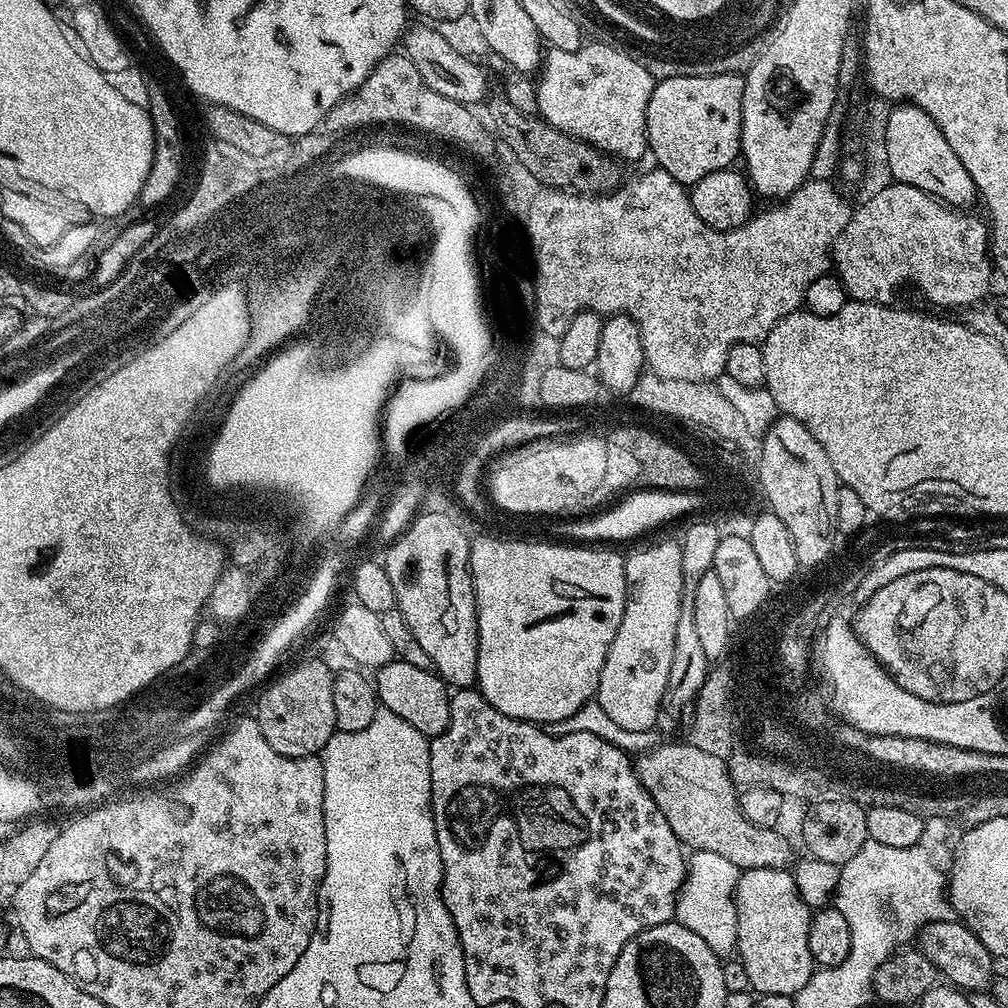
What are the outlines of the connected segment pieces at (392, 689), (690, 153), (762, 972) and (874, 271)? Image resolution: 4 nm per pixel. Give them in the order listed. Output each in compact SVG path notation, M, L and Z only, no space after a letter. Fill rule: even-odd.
M393 658L386 666L375 669L374 687L379 707L398 714L402 722L410 722L422 735L431 738L446 730L450 722L450 688L435 671L419 669Z
M723 72L717 76L674 76L661 79L653 87L650 94L650 102L646 106L646 134L648 135L648 146L651 159L656 159L655 163L663 168L665 172L670 173L679 184L691 186L697 184L706 174L714 174L722 171L723 168L732 168L737 163L740 156L740 135L742 134L742 94L744 93L743 75L734 72Z
M783 868L746 869L741 871L738 882L736 883L736 913L738 914L738 938L736 939L735 955L738 957L742 966L745 967L746 975L751 984L751 991L760 996L786 995L795 997L796 993L802 990L802 986L806 986L806 982L810 982L814 971L814 961L810 954L810 938L808 937L810 934L813 909L809 908L806 902L799 896L793 873Z
M888 182L885 188L878 189L861 208L857 207L853 211L852 217L846 222L846 230L842 230L842 234L838 234L832 247L831 267L834 269L835 276L840 279L840 285L844 287L845 293L854 300L871 304L892 304L895 301L895 296L899 294L900 288L906 287L907 284L913 284L930 303L937 304L940 308L957 308L957 310L970 308L974 304L981 303L991 293L988 291L992 288L994 265L989 253L989 225L984 220L980 221L976 216L967 216L968 214L967 211L946 205L941 200L937 200L935 196L931 196L930 193L918 190L914 186Z

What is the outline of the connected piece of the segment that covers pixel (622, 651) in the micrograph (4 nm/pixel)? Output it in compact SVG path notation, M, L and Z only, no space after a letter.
M679 543L672 544L652 544L649 548L640 548L637 552L627 553L624 556L624 569L626 570L626 582L628 583L628 600L624 603L624 613L622 622L614 634L614 642L610 642L610 650L606 654L606 662L602 662L602 674L598 678L600 683L600 697L595 699L598 708L604 711L604 716L612 724L617 724L624 732L648 732L656 724L656 719L660 716L660 708L664 704L664 691L666 682L670 678L670 662L674 658L674 626L678 626L678 610L682 606L682 554Z

